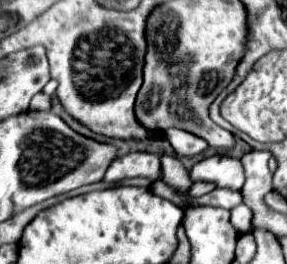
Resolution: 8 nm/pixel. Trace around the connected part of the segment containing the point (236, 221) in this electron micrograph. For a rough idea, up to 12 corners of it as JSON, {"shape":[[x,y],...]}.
{"shape":[[244,203],[231,210],[231,222],[243,234],[252,233],[251,209]]}

